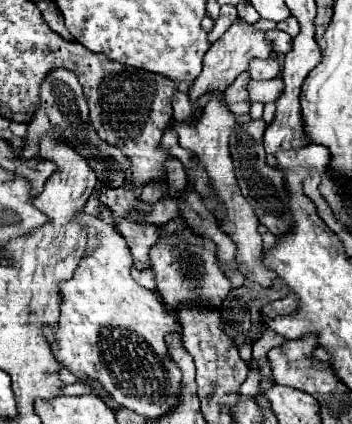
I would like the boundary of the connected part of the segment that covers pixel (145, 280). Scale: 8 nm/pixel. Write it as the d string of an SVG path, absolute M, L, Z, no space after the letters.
M133 266L131 269L131 275L142 287L151 291L155 290L154 274L151 269L139 271Z

